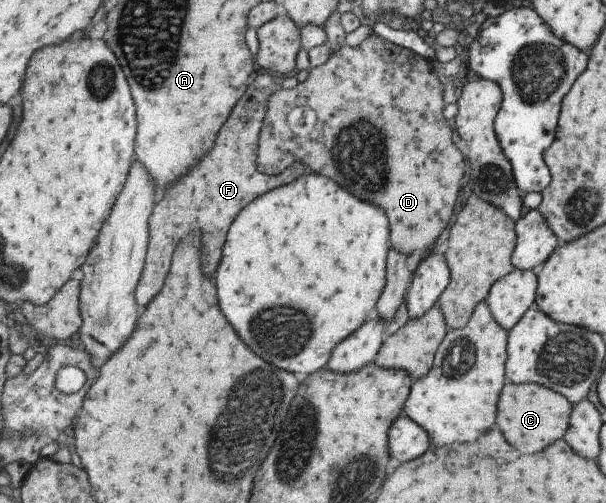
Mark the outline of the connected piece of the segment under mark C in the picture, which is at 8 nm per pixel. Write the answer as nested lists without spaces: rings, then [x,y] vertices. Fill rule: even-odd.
[[[507,381],[497,401],[497,427],[503,439],[513,449],[537,453],[563,437],[571,411],[570,402],[548,388],[537,385],[511,385]]]

